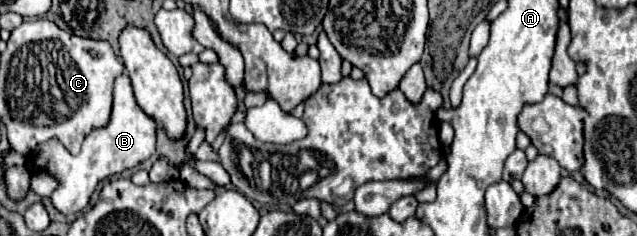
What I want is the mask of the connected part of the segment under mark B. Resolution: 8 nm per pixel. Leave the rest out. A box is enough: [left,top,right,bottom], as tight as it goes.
[29,74,157,214]

